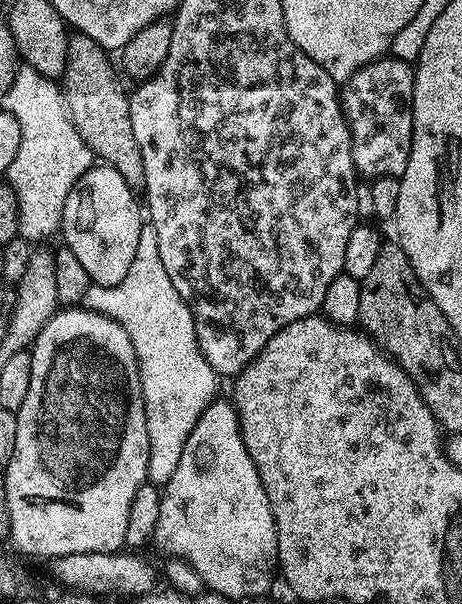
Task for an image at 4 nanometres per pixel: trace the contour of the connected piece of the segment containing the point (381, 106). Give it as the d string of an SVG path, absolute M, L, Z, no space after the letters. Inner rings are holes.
M381 56L357 69L339 94L344 118L352 132L352 158L361 178L399 177L406 171L412 146L412 100L416 74L409 62Z

